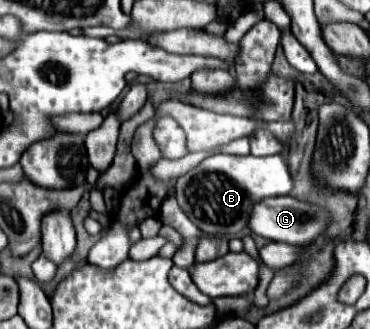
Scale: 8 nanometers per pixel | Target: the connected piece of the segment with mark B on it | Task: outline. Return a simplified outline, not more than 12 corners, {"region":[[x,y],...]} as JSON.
{"region":[[210,155],[176,181],[206,235],[238,235],[290,195],[284,155]]}

